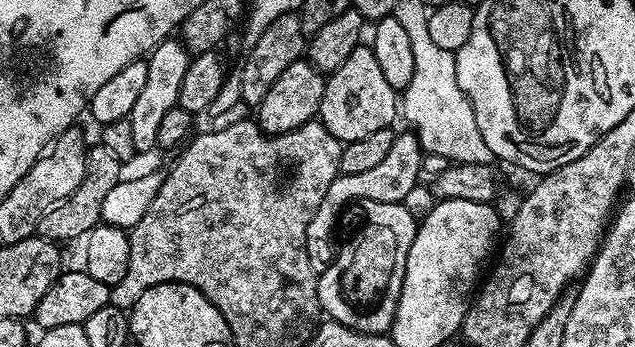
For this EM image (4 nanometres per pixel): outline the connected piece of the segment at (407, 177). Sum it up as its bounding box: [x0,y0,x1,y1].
[305,132,424,275]

